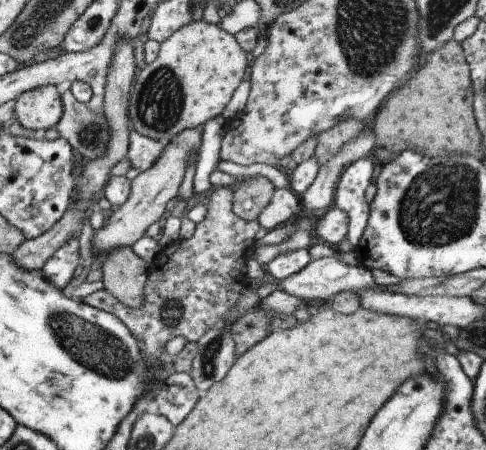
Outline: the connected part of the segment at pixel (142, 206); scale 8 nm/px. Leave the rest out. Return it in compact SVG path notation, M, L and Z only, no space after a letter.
M203 128L187 129L179 134L173 142L165 148L157 164L149 168L147 172L140 172L132 182L132 192L129 200L121 207L111 210L108 214L105 224L97 230L94 230L91 239L91 258L94 266L99 266L103 256L111 254L113 250L119 248L133 248L141 238L145 237L145 232L151 224L155 222L162 223L167 215L167 204L177 197L179 188L185 180L185 170L191 160L191 154L195 150L200 150L205 132Z

